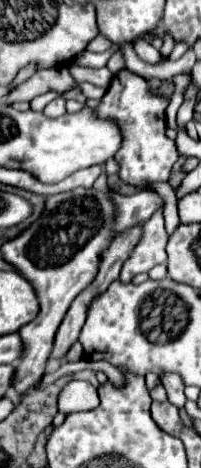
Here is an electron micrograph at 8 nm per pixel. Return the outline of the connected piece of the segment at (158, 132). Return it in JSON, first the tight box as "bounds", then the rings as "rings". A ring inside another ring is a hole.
{"bounds":[96,69,178,190],"rings":[[[122,69],[118,74],[114,74],[108,92],[104,94],[100,106],[96,108],[98,116],[114,118],[122,128],[124,142],[122,142],[122,148],[118,150],[118,156],[114,158],[120,164],[120,180],[134,188],[152,190],[154,182],[168,182],[170,170],[178,160],[178,150],[174,140],[170,140],[164,134],[166,106],[168,106],[168,98],[162,94],[158,96],[152,94],[146,78]]]}

